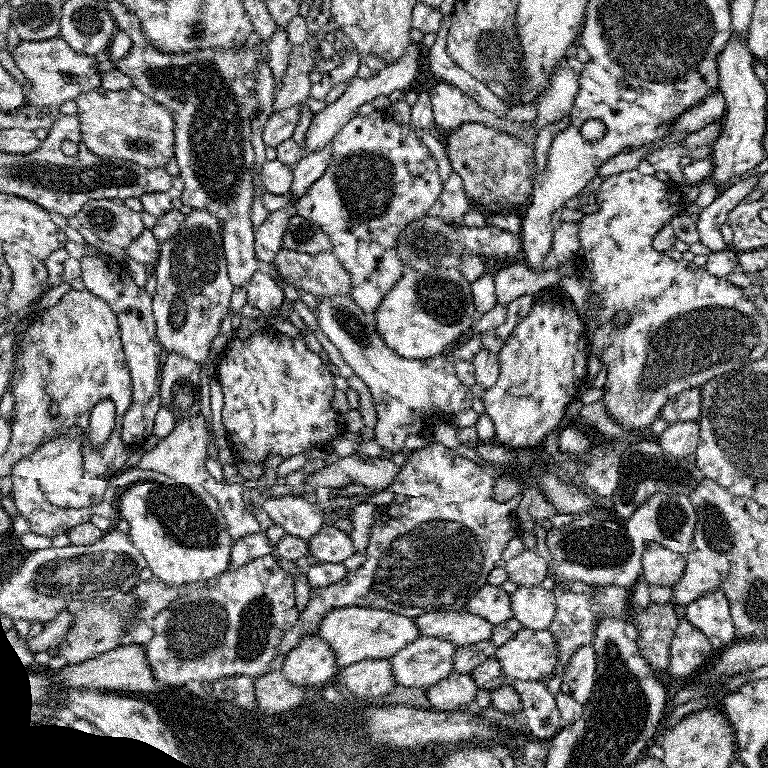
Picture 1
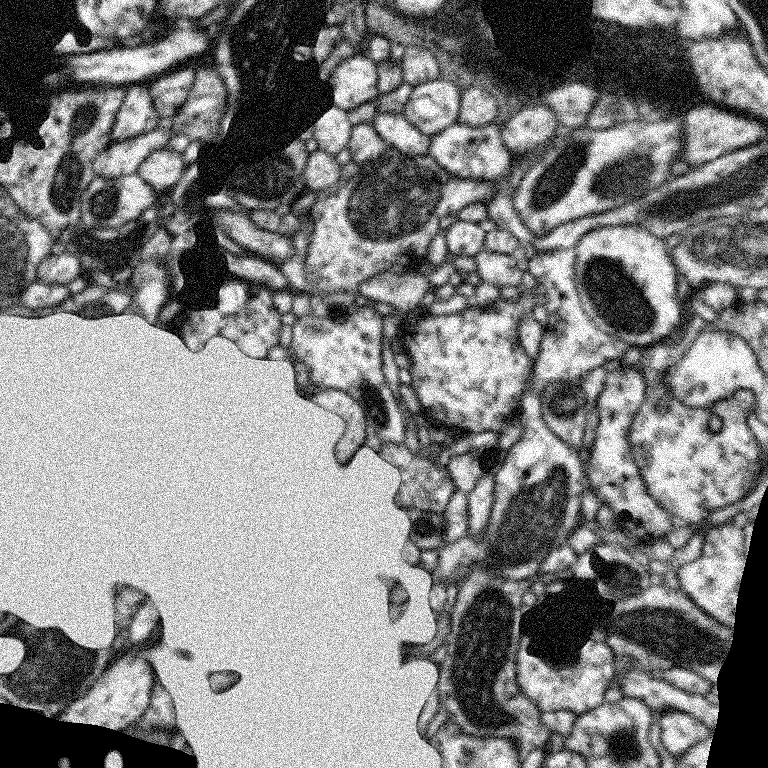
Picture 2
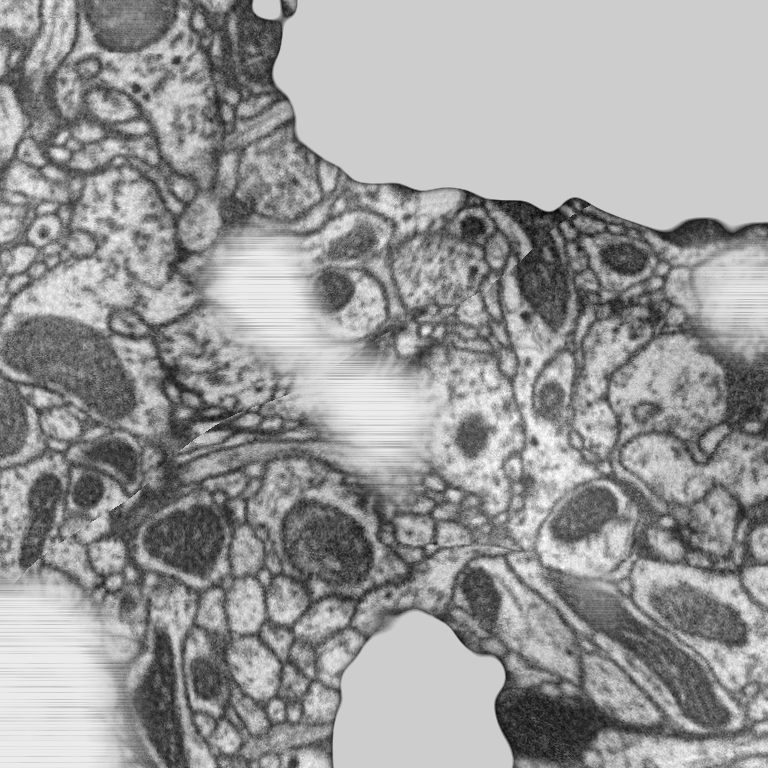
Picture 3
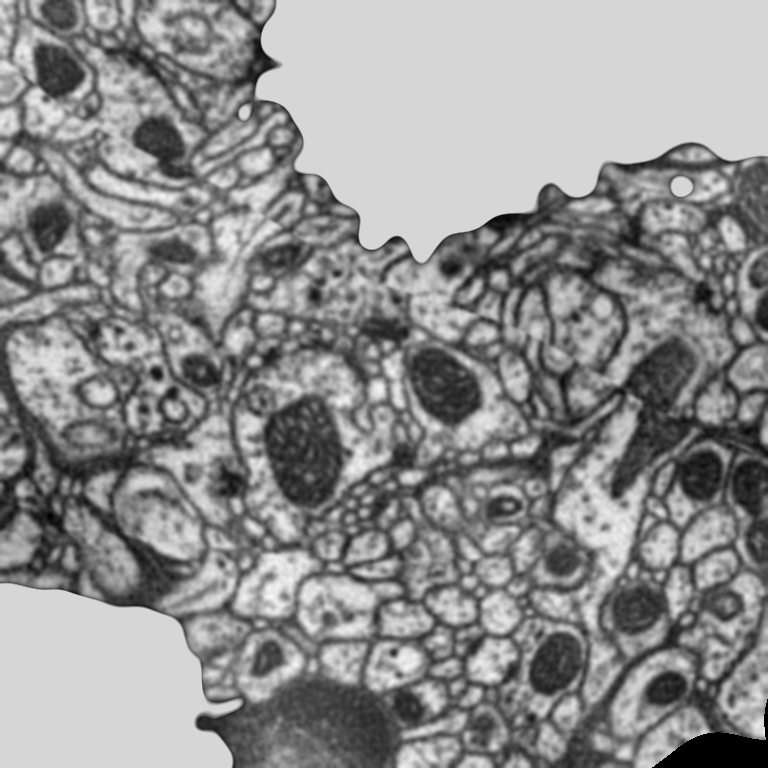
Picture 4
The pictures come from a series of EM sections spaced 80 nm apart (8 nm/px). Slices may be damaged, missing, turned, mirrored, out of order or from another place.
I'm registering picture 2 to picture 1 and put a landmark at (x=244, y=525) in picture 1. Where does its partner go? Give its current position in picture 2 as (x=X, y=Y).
(x=548, y=269)

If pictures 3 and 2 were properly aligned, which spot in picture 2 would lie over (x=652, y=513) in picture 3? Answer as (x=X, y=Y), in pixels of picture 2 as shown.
(x=697, y=324)

